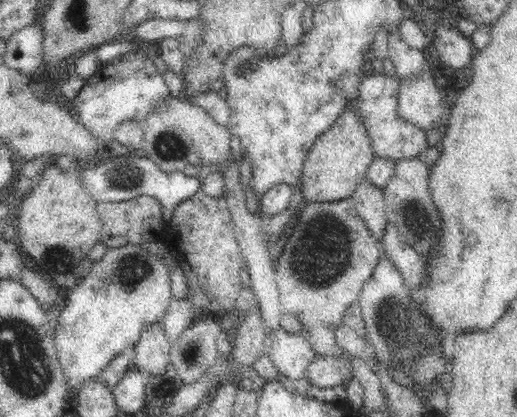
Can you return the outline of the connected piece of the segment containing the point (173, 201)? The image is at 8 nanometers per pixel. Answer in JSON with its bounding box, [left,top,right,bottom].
[81,152,201,223]

